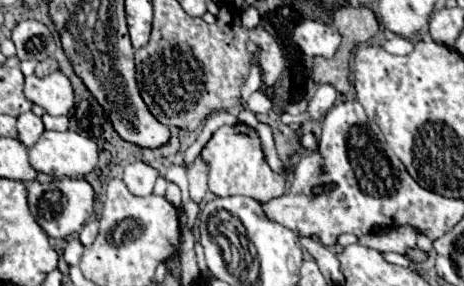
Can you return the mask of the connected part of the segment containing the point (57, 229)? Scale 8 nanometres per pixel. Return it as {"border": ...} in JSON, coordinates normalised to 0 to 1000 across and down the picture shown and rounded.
{"border":[[[119,626],[101,647],[84,633],[63,633],[58,640],[58,696],[63,696],[63,731],[84,780],[84,794],[106,822],[106,829],[153,829],[175,808],[183,773],[200,745],[200,703],[205,675],[200,654],[183,626]]]}

